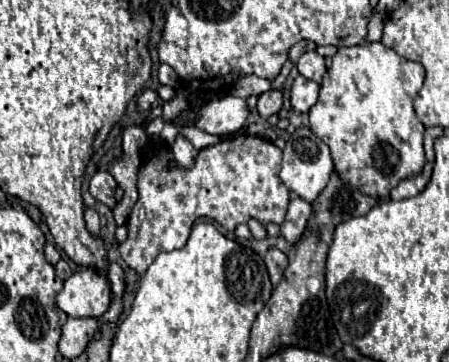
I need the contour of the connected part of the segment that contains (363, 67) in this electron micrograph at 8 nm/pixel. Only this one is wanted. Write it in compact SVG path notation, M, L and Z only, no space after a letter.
M380 41L356 47L340 47L332 57L332 67L326 71L320 85L320 97L310 109L310 127L330 147L338 175L366 195L384 199L400 179L418 175L426 165L422 147L424 125L416 117L412 105L424 83L424 77L426 71L420 63L400 57L394 49L382 45Z

